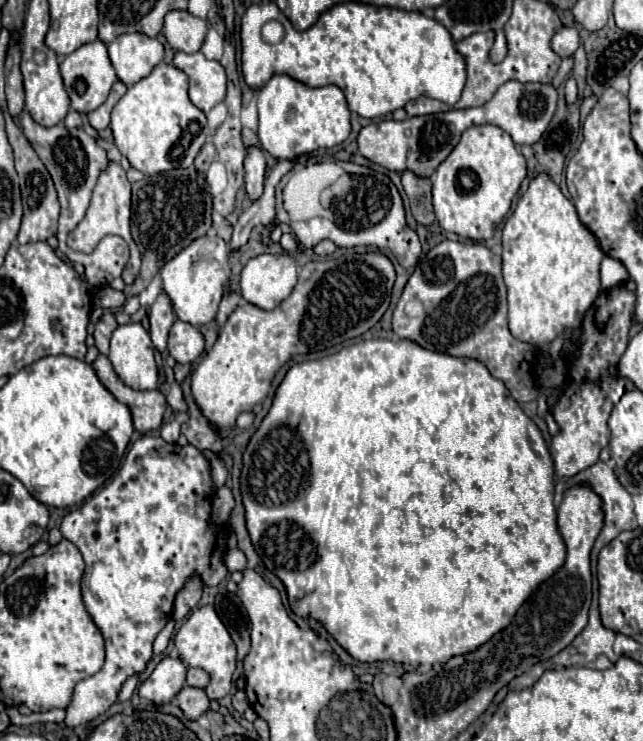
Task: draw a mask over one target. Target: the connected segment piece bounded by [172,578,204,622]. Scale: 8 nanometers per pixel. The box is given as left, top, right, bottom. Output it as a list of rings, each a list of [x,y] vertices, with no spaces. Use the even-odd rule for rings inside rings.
[[[190,578],[190,580],[186,580],[184,588],[176,594],[176,602],[174,602],[172,618],[176,622],[180,622],[198,604],[200,594],[202,594],[202,588],[204,588],[202,578]]]

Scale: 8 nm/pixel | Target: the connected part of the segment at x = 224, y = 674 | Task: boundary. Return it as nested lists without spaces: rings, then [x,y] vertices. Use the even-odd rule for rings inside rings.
[[[202,606],[196,612],[192,612],[186,622],[180,624],[176,636],[174,636],[174,646],[178,650],[178,656],[186,666],[202,668],[210,674],[210,684],[204,688],[206,696],[210,700],[220,700],[230,694],[232,688],[232,676],[236,670],[236,646],[226,630],[226,626],[220,622],[218,614],[214,612],[212,606]]]

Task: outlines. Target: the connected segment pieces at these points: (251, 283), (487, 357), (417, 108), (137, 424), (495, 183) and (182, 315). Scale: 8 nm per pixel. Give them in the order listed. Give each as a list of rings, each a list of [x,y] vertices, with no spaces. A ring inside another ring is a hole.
[[[288,252],[260,254],[248,260],[240,274],[240,294],[250,304],[272,310],[296,286],[296,262]]]
[[[442,240],[434,246],[410,276],[394,310],[392,330],[400,338],[414,340],[428,350],[478,358],[494,378],[504,382],[516,402],[530,402],[538,396],[530,378],[530,354],[534,348],[518,342],[508,330],[500,256],[480,242]],[[460,286],[464,286],[464,290],[460,290]]]
[[[422,96],[422,98],[416,98],[416,100],[408,102],[404,106],[404,110],[408,112],[408,116],[426,116],[426,114],[436,114],[436,112],[446,112],[446,110],[450,110],[450,106],[440,102],[440,100]]]
[[[98,356],[96,362],[92,364],[100,382],[120,400],[124,402],[134,418],[134,428],[140,434],[148,434],[148,432],[158,432],[160,430],[160,422],[166,410],[166,398],[160,390],[148,390],[148,392],[136,392],[130,386],[126,386],[118,374],[112,370],[112,364],[106,356]]]
[[[498,126],[468,128],[450,156],[432,176],[434,214],[438,224],[462,238],[488,240],[496,226],[510,212],[522,180],[526,178],[526,160],[512,138]]]
[[[213,202],[212,227],[215,229],[217,235],[221,238],[218,238],[218,236],[208,236],[207,233],[205,236],[202,236],[202,238],[194,240],[194,242],[192,242],[188,248],[184,248],[184,250],[182,250],[178,256],[174,256],[170,262],[166,262],[166,264],[162,266],[162,270],[160,270],[160,276],[162,276],[162,290],[164,290],[164,294],[170,298],[170,302],[172,302],[172,308],[174,308],[174,314],[178,316],[178,320],[182,320],[182,322],[188,322],[188,324],[194,324],[194,326],[202,326],[202,324],[208,324],[208,322],[212,322],[212,320],[216,318],[216,312],[218,312],[218,304],[220,304],[220,298],[222,298],[222,294],[224,294],[224,286],[226,286],[226,282],[228,282],[228,278],[230,278],[230,264],[228,264],[228,252],[230,252],[230,250],[228,250],[228,244],[226,243],[230,242],[232,226],[223,215],[226,214],[222,214],[220,210],[216,210],[216,208],[214,208]]]

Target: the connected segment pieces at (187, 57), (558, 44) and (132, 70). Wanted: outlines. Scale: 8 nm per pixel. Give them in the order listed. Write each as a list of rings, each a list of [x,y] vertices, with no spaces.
[[[176,52],[174,66],[190,78],[190,102],[202,112],[210,112],[212,106],[224,100],[226,72],[220,62],[206,60],[202,52]]]
[[[560,26],[552,38],[552,50],[560,58],[572,56],[574,50],[578,48],[578,44],[580,44],[580,36],[578,36],[578,30],[574,26]]]
[[[122,34],[108,44],[112,66],[126,86],[136,84],[164,58],[164,46],[146,34]]]

